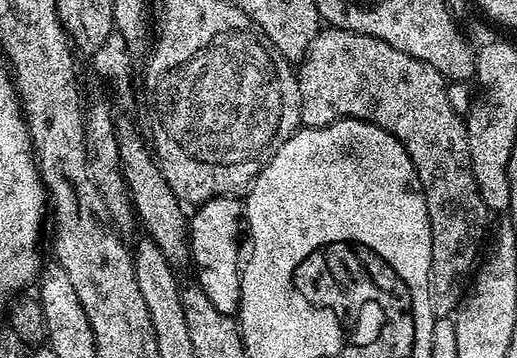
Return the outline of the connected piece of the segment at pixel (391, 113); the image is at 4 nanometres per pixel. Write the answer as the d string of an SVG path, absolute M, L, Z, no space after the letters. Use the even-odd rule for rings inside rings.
M328 26L316 35L314 42L310 42L307 54L304 56L303 60L299 61L296 81L298 82L298 90L300 91L300 122L303 127L324 128L327 124L332 124L338 118L367 118L371 123L377 124L382 130L386 130L391 136L398 138L404 143L404 149L408 151L410 158L414 162L414 170L418 174L420 185L424 191L426 210L430 214L430 230L432 231L432 271L430 273L432 315L436 318L451 317L458 308L458 296L456 300L456 283L458 283L468 271L468 275L473 271L474 265L481 255L482 245L485 243L484 231L488 228L490 211L482 200L482 194L479 193L478 182L475 181L474 174L471 172L471 158L470 150L467 146L467 126L465 124L465 117L456 113L453 107L450 106L450 99L447 98L448 84L446 83L446 77L438 70L434 70L434 66L430 66L426 62L422 62L418 58L414 58L410 54L406 54L402 50L398 50L394 46L382 42L378 38L364 36L361 32L349 32L347 28L334 28Z

